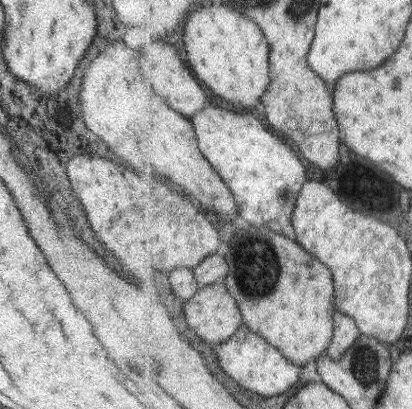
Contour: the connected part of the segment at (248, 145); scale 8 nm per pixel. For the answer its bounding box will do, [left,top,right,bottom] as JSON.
[193,107,309,240]

